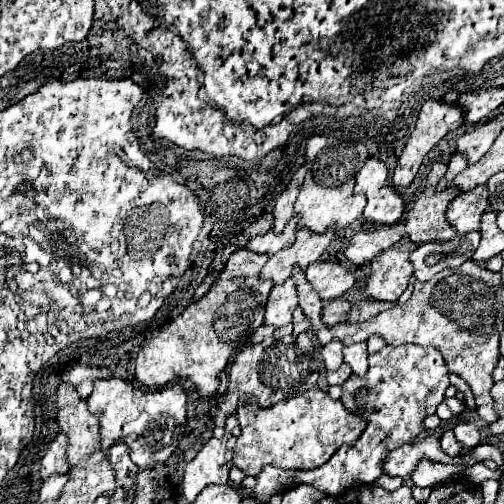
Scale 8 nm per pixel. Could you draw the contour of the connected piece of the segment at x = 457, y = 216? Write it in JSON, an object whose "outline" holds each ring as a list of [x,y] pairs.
{"outline":[[[477,186],[469,192],[461,192],[447,210],[447,220],[449,224],[459,232],[471,232],[479,230],[481,214],[487,208],[487,186]]]}

